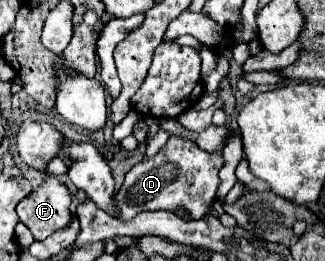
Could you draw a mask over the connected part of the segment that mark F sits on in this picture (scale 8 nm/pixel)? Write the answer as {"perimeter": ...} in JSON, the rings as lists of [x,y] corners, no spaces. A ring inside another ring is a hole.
{"perimeter":[[[47,179],[39,191],[33,191],[17,205],[17,215],[41,241],[73,221],[71,193],[57,179]]]}

